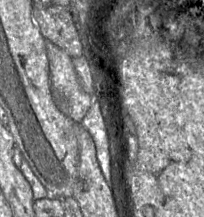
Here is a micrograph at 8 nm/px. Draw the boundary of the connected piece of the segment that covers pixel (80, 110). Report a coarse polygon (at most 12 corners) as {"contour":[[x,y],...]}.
{"contour":[[44,39],[57,108],[81,123],[92,97],[72,58]]}

